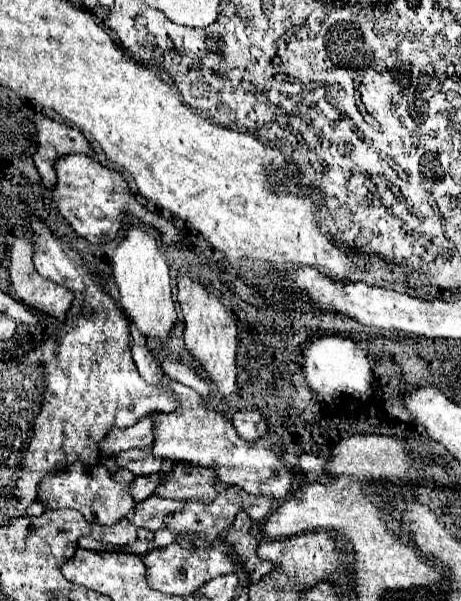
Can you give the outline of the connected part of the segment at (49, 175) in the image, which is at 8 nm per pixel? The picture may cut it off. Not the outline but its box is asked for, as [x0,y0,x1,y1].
[33,118,95,190]

